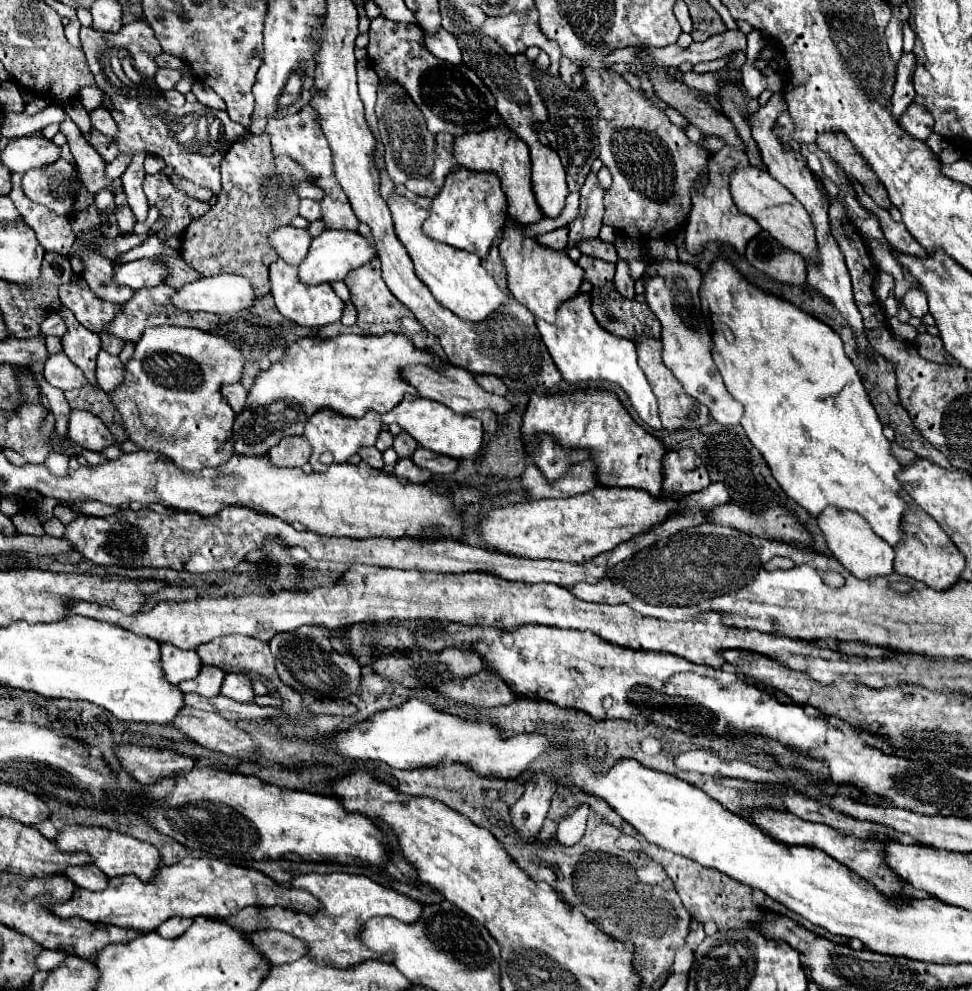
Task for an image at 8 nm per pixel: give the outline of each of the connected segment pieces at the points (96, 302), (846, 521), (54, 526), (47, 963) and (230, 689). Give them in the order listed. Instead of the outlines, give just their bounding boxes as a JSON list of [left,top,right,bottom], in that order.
[[59,276,121,334],[817,510,895,578],[43,517,65,538],[37,950,65,970],[221,674,253,702]]

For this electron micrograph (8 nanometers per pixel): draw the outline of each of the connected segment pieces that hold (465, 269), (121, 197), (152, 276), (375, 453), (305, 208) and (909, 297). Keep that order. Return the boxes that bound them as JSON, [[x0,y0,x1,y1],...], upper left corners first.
[[387,194,507,322],[115,192,135,234],[115,258,165,290],[357,446,383,468],[299,200,321,222],[903,290,927,318]]

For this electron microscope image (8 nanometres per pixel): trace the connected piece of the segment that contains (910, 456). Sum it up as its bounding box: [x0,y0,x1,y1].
[891,442,915,466]

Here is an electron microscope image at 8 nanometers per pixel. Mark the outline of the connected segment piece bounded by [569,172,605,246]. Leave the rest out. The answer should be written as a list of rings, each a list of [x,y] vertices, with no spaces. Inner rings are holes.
[[[589,172],[585,178],[585,184],[579,190],[581,194],[581,216],[569,224],[569,246],[575,246],[583,238],[597,238],[601,218],[603,218],[603,196],[605,190],[601,188],[597,174]]]

